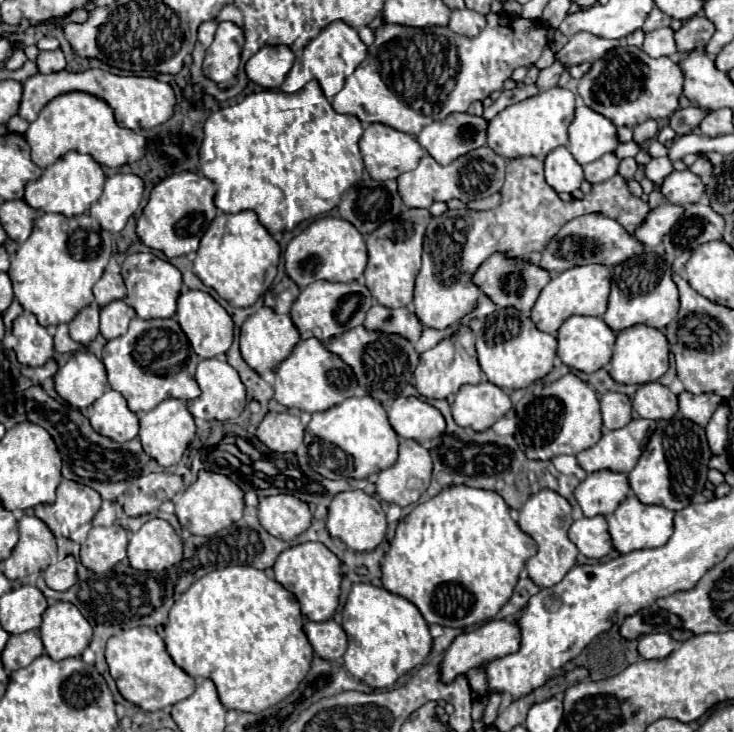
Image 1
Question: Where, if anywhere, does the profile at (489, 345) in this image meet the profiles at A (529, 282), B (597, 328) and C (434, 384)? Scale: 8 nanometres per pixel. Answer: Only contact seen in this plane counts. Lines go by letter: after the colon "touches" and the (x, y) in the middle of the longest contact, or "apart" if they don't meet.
A: touches (514, 308)
B: touches (557, 347)
C: touches (477, 354)

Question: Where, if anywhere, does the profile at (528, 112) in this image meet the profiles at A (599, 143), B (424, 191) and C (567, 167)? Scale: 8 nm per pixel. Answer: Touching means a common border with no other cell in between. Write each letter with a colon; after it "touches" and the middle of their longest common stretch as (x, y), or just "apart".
A: touches (569, 126)
B: touches (495, 152)
C: touches (555, 148)

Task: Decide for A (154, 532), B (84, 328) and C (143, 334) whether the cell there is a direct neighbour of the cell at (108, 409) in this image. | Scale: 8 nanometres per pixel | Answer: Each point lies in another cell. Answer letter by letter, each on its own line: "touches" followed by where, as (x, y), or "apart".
A: apart
B: apart
C: touches (125, 399)

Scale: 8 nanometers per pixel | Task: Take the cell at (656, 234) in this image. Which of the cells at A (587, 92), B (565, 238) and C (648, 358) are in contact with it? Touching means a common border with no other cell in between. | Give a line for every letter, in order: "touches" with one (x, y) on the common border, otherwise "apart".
A: apart
B: touches (639, 241)
C: apart

